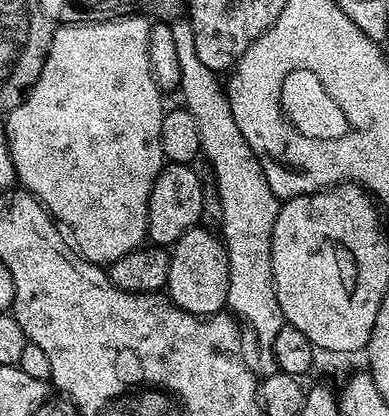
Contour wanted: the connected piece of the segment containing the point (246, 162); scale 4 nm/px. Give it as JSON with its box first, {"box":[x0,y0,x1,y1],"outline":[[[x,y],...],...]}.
{"box":[170,18,285,377],"outline":[[[179,18],[170,26],[180,61],[178,90],[183,91],[181,103],[189,113],[193,113],[201,133],[202,158],[211,159],[211,167],[215,170],[213,178],[219,190],[223,218],[221,238],[229,257],[227,307],[246,330],[248,327],[255,334],[259,352],[255,359],[253,355],[254,370],[263,377],[277,374],[280,369],[271,346],[273,341],[277,341],[277,333],[281,333],[285,320],[273,285],[273,225],[277,225],[279,220],[281,200],[273,193],[253,149],[249,149],[249,141],[245,141],[241,129],[237,129],[237,121],[233,121],[233,109],[229,109],[220,76],[202,63],[201,57],[197,57],[197,37],[190,18]]]}

